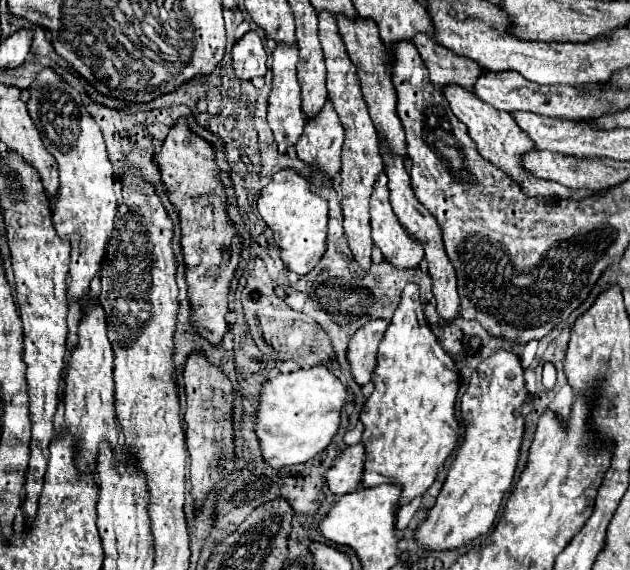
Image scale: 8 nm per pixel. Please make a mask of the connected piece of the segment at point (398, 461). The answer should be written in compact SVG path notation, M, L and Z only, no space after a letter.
M415 292L401 294L391 324L387 320L371 320L361 326L349 342L347 358L357 384L367 384L371 376L375 384L361 412L361 422L365 424L361 440L365 444L365 476L361 484L363 488L401 484L403 494L399 506L403 506L435 482L439 468L459 444L461 422L455 416L459 392L457 364L439 344L429 324L417 320Z

